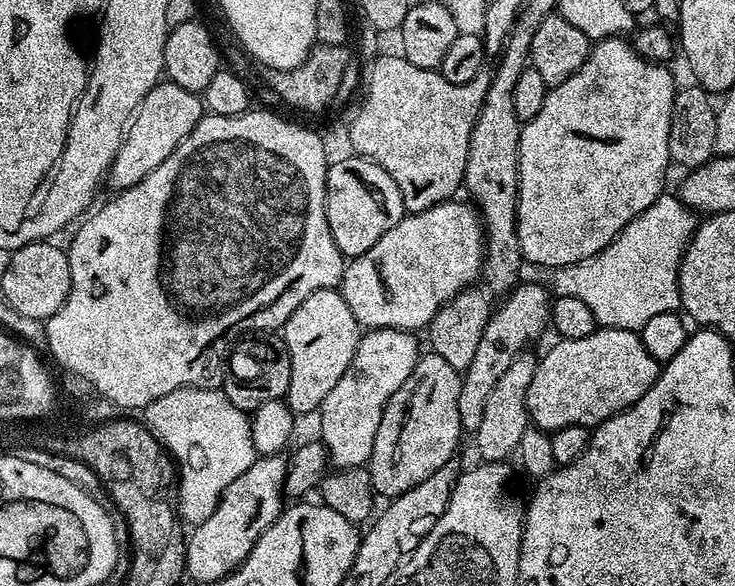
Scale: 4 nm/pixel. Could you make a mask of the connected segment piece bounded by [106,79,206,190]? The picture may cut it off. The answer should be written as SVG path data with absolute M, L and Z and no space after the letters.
M170 79L154 85L150 94L142 98L140 107L125 131L120 149L112 159L112 165L108 167L106 184L112 190L123 190L142 182L142 178L146 178L150 170L162 166L162 162L166 162L166 158L174 154L177 146L191 134L205 114L203 99L197 93L182 90L182 86Z

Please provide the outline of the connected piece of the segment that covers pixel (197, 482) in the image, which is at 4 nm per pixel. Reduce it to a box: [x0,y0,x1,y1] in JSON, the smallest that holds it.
[142,386,258,525]

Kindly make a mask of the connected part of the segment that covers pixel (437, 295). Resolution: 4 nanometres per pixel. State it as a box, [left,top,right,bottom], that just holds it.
[338,198,484,333]

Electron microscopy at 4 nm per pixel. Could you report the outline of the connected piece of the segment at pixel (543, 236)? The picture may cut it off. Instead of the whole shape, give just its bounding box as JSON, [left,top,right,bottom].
[516,36,678,270]

